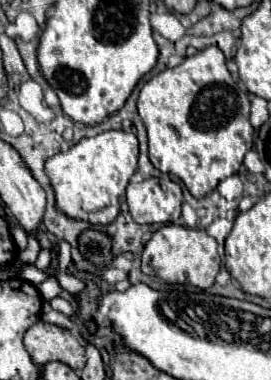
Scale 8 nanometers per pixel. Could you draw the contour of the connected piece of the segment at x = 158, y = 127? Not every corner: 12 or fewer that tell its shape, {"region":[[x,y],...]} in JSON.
{"region":[[217,46],[145,82],[149,160],[195,198],[253,146]]}

